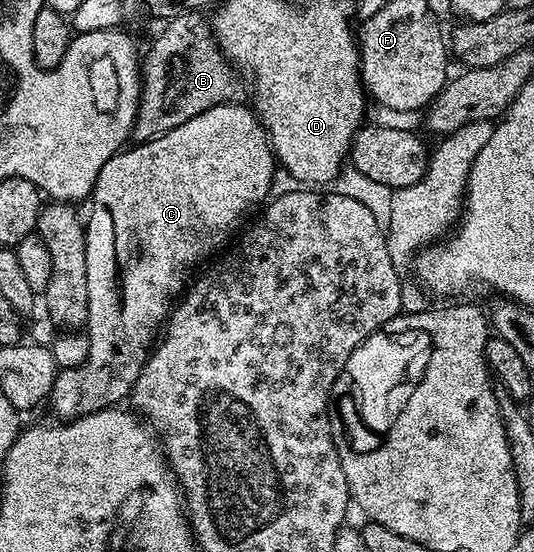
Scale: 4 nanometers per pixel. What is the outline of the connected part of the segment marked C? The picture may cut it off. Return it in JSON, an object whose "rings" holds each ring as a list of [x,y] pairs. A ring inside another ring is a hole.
{"rings":[[[223,104],[208,108],[208,112],[200,112],[200,116],[192,116],[192,120],[188,120],[188,124],[180,124],[180,128],[172,128],[166,134],[159,134],[151,138],[149,142],[134,144],[119,153],[113,154],[104,164],[104,168],[100,168],[100,176],[96,180],[93,195],[88,202],[88,205],[90,205],[90,219],[87,217],[84,222],[86,227],[85,260],[87,261],[88,279],[88,320],[85,327],[89,336],[89,356],[87,362],[82,366],[78,366],[76,369],[64,369],[55,375],[53,388],[50,390],[48,399],[48,407],[50,406],[53,414],[58,417],[55,419],[62,422],[74,421],[84,415],[115,407],[122,403],[120,401],[125,397],[126,399],[129,397],[143,364],[149,358],[150,349],[157,332],[167,321],[176,299],[183,293],[184,287],[191,277],[190,270],[195,269],[194,271],[197,271],[207,259],[217,255],[219,253],[217,250],[229,240],[230,233],[234,229],[237,231],[243,225],[242,217],[254,205],[257,207],[267,201],[268,191],[271,189],[273,180],[276,177],[276,159],[273,150],[270,148],[270,140],[266,137],[266,129],[258,123],[258,115],[254,113],[253,109],[246,107],[245,110],[242,106],[234,105]]]}

